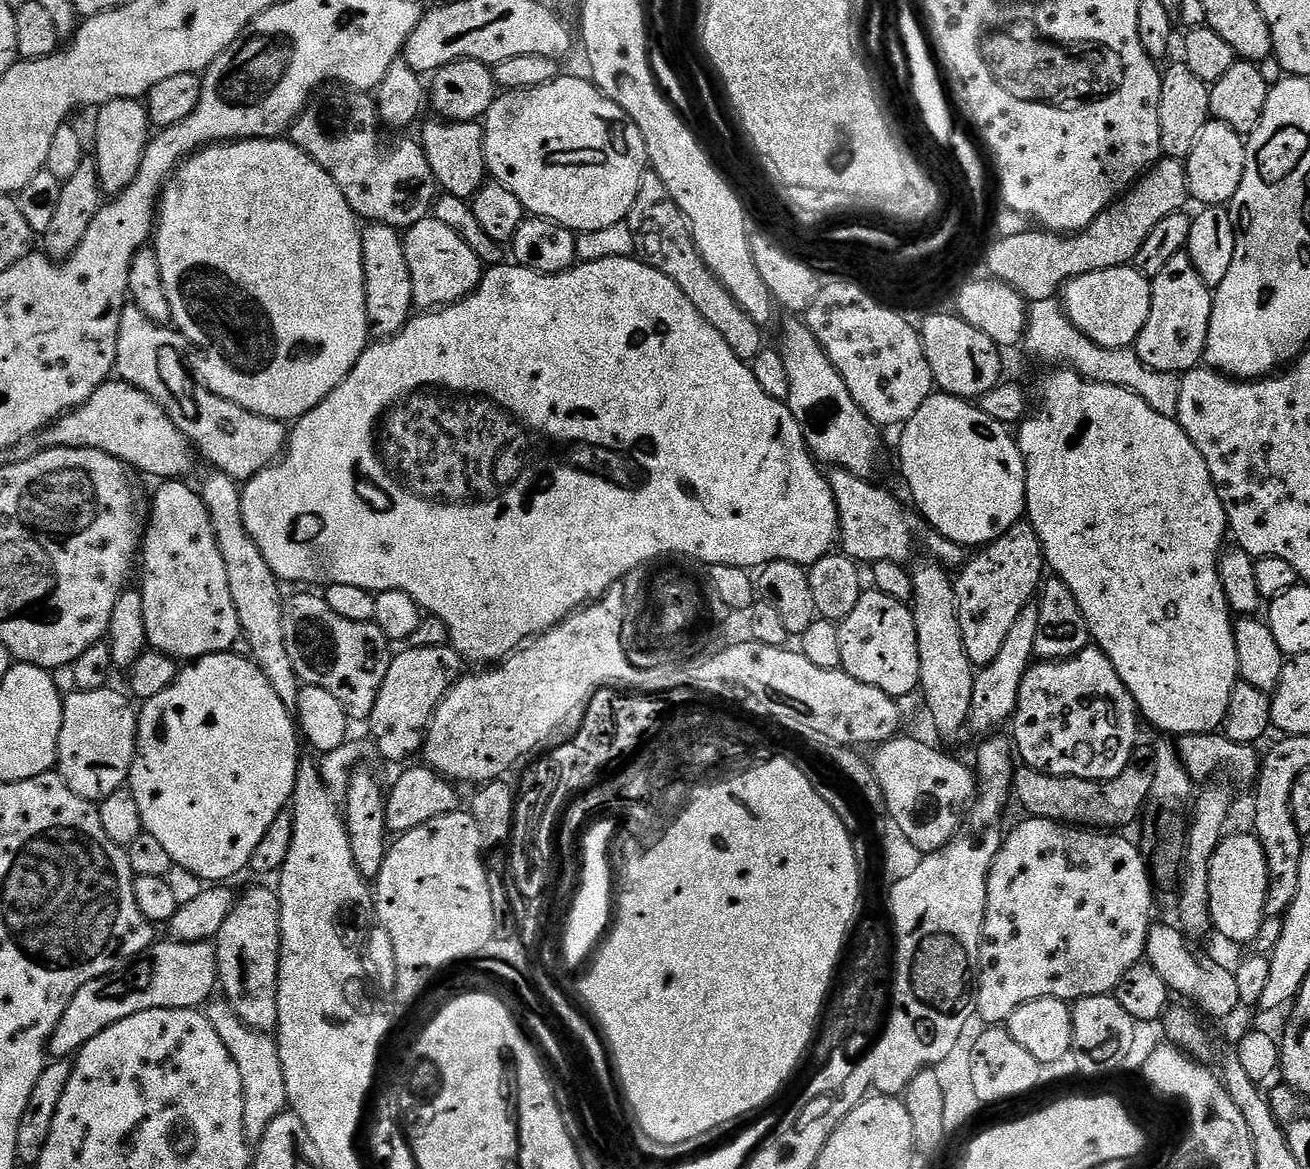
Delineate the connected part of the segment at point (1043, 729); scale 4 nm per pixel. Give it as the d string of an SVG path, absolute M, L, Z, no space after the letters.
M1089 646L1081 650L1077 656L1071 656L1068 660L1036 662L1031 665L1022 678L1015 715L1010 720L1010 727L1012 726L1010 736L1014 741L1014 748L1018 753L1019 759L1021 756L1024 759L1021 761L1027 767L1038 770L1042 774L1046 774L1047 776L1073 776L1074 778L1082 778L1083 780L1113 780L1114 778L1118 778L1118 774L1122 774L1122 770L1126 770L1132 763L1132 754L1138 747L1138 741L1136 741L1136 720L1138 721L1138 709L1134 698L1126 690L1122 678L1118 678L1114 666L1110 662L1110 658L1106 658L1106 654L1102 649Z

